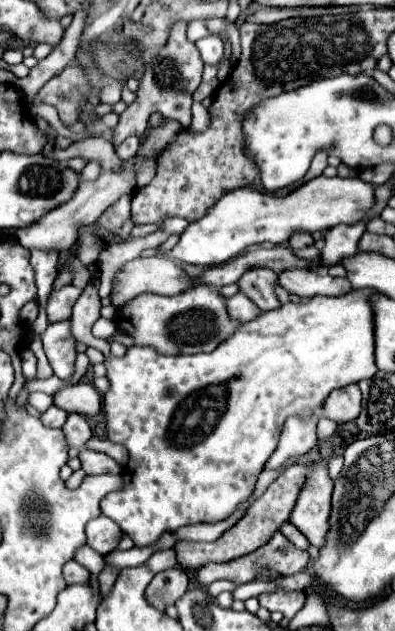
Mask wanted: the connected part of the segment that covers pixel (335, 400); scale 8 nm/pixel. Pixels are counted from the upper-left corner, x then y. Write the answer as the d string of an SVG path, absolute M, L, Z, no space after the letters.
M347 385L345 389L335 389L329 395L329 401L325 401L323 417L333 419L337 423L347 423L357 417L361 409L361 391L359 385Z

